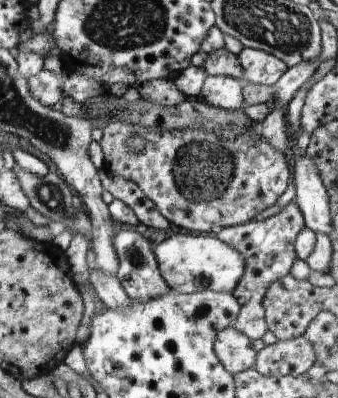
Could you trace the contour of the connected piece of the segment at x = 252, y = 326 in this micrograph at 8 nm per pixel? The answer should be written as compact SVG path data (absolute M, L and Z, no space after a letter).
M294 200L280 213L268 219L228 226L216 232L222 241L228 242L234 249L243 253L247 261L244 277L233 291L233 294L239 298L241 305L241 312L235 327L251 337L252 341L263 339L264 334L269 331L264 307L268 288L275 281L282 279L291 272L292 266L299 258L295 248L295 241L306 225L303 210L300 209L298 202Z

